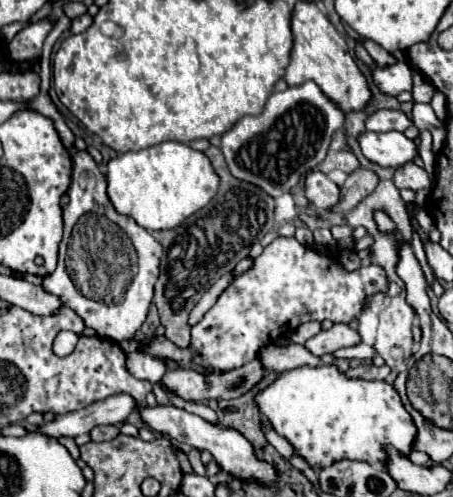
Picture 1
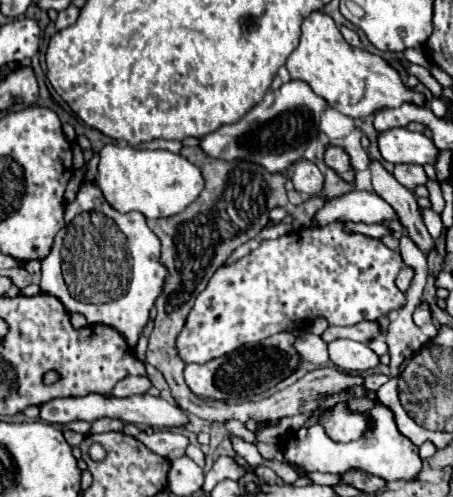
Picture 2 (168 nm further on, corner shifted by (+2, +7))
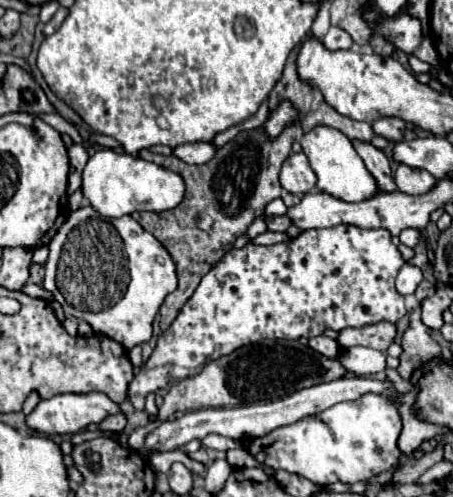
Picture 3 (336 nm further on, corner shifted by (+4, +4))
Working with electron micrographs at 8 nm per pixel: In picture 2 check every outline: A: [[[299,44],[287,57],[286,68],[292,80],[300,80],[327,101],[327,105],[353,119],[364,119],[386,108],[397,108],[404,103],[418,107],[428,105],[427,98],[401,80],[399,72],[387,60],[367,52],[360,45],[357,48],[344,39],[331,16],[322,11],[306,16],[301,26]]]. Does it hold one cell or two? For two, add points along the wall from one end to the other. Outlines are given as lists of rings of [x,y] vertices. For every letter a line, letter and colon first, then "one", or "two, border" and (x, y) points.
A: one

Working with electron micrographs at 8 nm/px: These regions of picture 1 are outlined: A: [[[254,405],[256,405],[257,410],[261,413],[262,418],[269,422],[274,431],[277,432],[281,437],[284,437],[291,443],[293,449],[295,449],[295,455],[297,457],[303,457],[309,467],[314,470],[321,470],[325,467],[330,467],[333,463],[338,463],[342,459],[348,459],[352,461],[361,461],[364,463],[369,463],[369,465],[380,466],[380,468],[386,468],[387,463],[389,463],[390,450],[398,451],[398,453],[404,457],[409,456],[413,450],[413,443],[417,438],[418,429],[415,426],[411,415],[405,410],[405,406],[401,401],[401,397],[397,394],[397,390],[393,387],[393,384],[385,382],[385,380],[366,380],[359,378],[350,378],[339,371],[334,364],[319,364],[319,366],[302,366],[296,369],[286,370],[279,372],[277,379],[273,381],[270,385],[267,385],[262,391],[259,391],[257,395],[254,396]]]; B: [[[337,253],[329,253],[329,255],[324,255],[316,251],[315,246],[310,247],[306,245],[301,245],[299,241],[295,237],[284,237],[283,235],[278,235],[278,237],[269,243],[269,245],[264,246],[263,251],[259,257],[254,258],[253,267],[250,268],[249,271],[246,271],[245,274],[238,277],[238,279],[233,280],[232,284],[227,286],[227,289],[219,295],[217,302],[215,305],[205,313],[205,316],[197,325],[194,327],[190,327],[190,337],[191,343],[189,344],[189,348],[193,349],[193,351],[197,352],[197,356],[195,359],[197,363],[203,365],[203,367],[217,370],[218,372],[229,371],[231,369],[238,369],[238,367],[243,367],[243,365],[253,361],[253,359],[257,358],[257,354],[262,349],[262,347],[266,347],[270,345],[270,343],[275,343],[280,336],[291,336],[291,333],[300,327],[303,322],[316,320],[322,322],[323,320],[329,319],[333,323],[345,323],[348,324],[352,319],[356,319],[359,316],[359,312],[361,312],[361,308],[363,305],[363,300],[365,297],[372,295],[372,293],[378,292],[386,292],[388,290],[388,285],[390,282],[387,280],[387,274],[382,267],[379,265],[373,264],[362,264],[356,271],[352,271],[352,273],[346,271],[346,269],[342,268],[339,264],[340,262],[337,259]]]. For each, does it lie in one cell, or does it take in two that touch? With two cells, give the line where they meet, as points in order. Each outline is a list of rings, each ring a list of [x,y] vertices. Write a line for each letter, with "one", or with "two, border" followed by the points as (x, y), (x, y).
A: one
B: one

